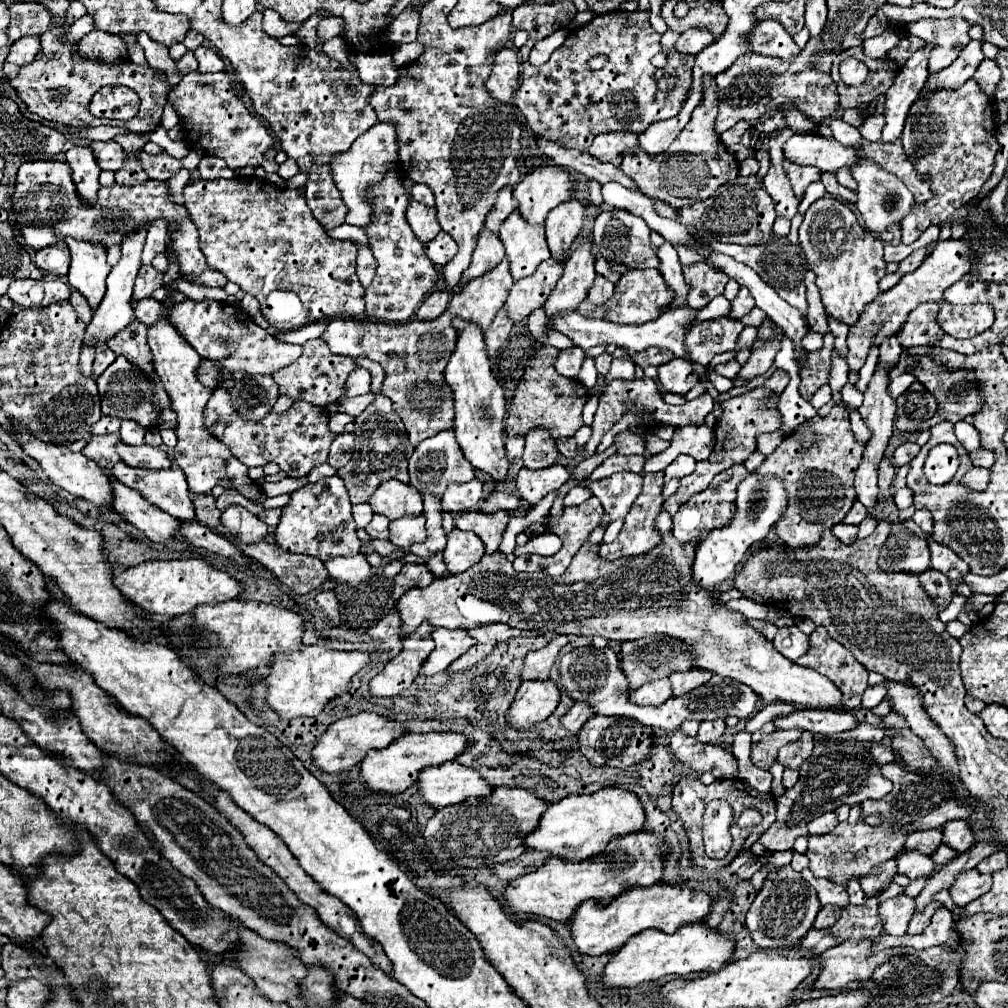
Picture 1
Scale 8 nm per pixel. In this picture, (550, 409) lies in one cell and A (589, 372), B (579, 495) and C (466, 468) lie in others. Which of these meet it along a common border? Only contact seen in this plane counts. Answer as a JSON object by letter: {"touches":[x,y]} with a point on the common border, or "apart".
{"A":{"touches":[582,383]},"B":"apart","C":"apart"}

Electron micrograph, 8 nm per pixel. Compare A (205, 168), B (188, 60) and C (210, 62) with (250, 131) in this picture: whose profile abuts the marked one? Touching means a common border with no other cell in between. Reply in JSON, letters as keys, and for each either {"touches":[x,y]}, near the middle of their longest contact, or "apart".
{"A":{"touches":[219,159]},"B":{"touches":[189,72]},"C":{"touches":[211,72]}}

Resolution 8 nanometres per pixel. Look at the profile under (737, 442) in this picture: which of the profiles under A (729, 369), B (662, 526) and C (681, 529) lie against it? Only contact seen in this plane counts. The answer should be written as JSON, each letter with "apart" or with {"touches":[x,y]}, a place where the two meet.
{"A":"apart","B":{"touches":[667,510]},"C":{"touches":[708,485]}}

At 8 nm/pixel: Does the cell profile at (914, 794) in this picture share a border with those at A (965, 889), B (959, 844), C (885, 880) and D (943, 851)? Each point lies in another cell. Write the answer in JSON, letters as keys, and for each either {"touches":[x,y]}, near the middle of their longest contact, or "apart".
{"A":"apart","B":{"touches":[951,820]},"C":{"touches":[877,866]},"D":"apart"}

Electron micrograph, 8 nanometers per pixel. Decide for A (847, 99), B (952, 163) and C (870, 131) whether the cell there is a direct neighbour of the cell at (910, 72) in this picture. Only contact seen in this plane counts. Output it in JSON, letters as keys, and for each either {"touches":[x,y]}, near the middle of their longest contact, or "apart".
{"A":{"touches":[893,80]},"B":{"touches":[906,116]},"C":{"touches":[883,126]}}

